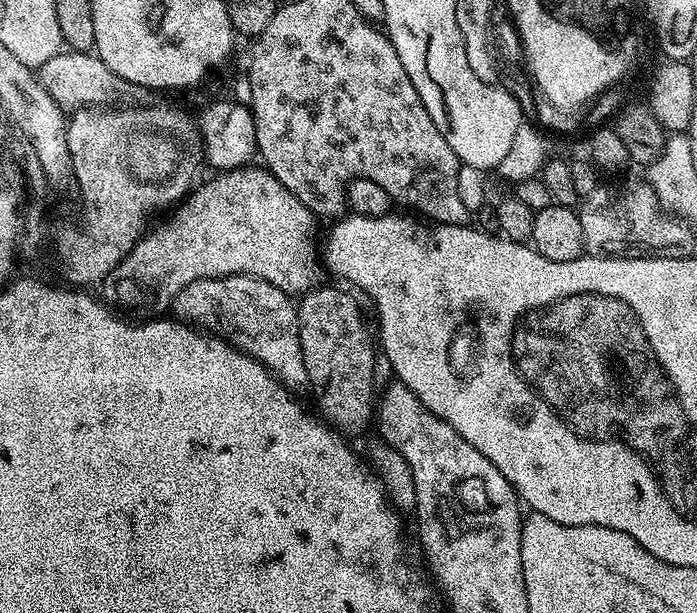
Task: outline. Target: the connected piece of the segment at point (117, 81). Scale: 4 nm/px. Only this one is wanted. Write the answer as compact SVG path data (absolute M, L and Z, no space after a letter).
M61 50L38 69L38 79L46 94L50 94L50 98L54 98L54 102L65 110L89 106L140 106L150 96L149 89L132 84L122 78L122 74L114 74L114 70L110 70L110 66L106 66L106 62L102 62L95 51Z

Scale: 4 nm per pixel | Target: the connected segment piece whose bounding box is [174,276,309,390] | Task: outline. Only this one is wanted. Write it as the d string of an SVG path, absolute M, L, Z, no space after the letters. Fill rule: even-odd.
M257 276L202 278L187 284L174 297L174 309L176 308L177 312L175 315L183 323L195 326L205 333L219 336L221 340L228 341L233 348L237 348L239 352L245 352L250 359L264 365L289 390L297 390L296 388L307 389L309 387L306 362L302 358L300 323L296 313L297 307L297 301L289 293Z

